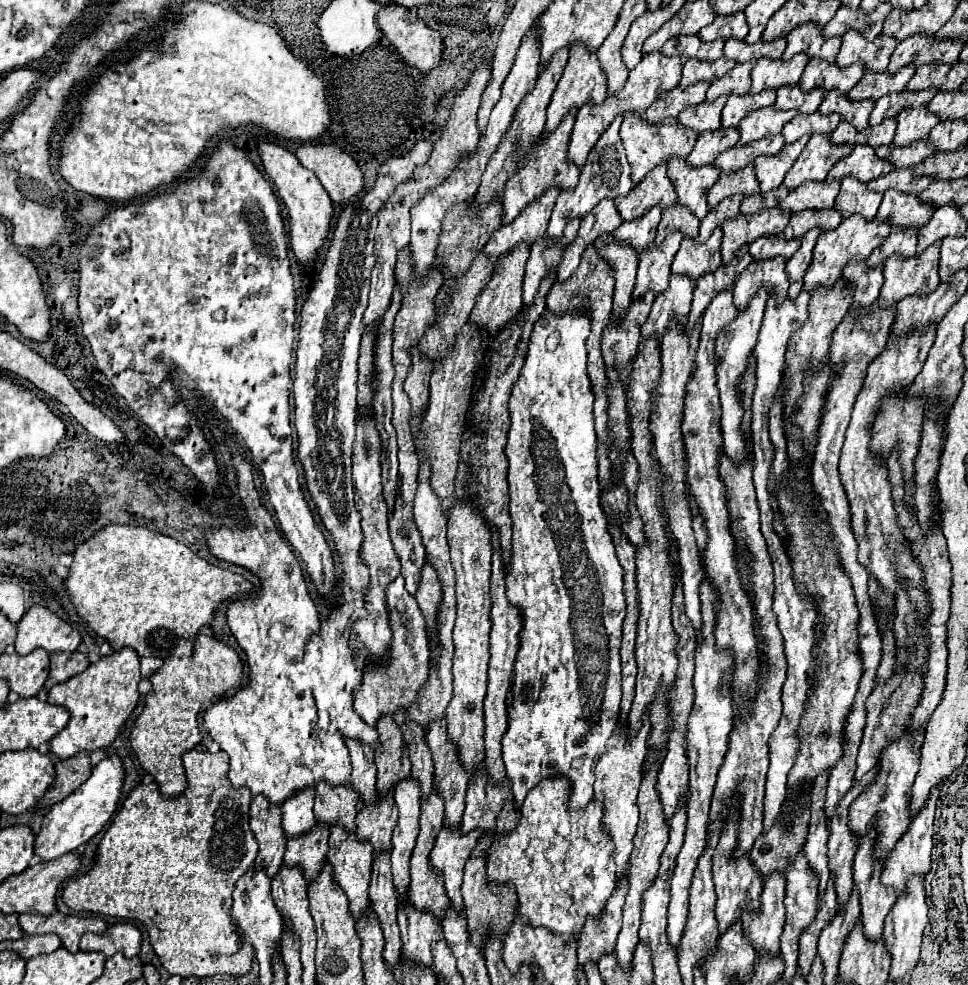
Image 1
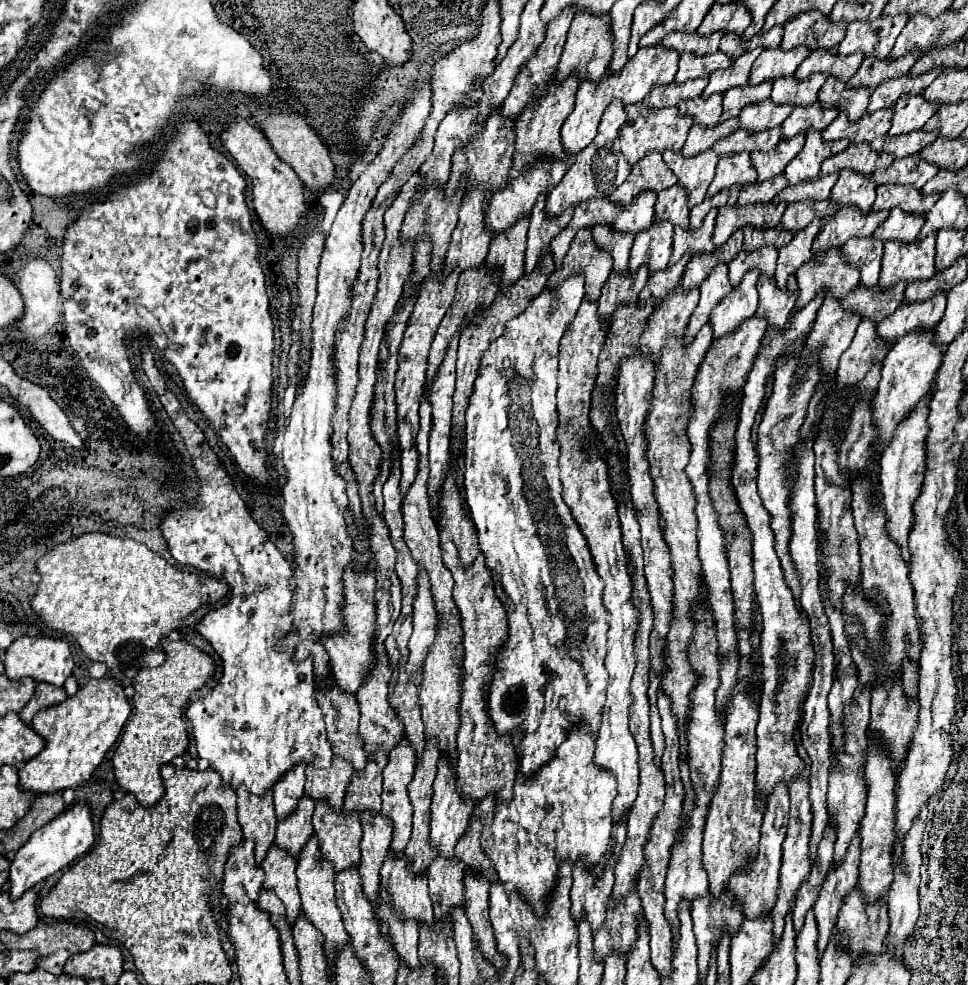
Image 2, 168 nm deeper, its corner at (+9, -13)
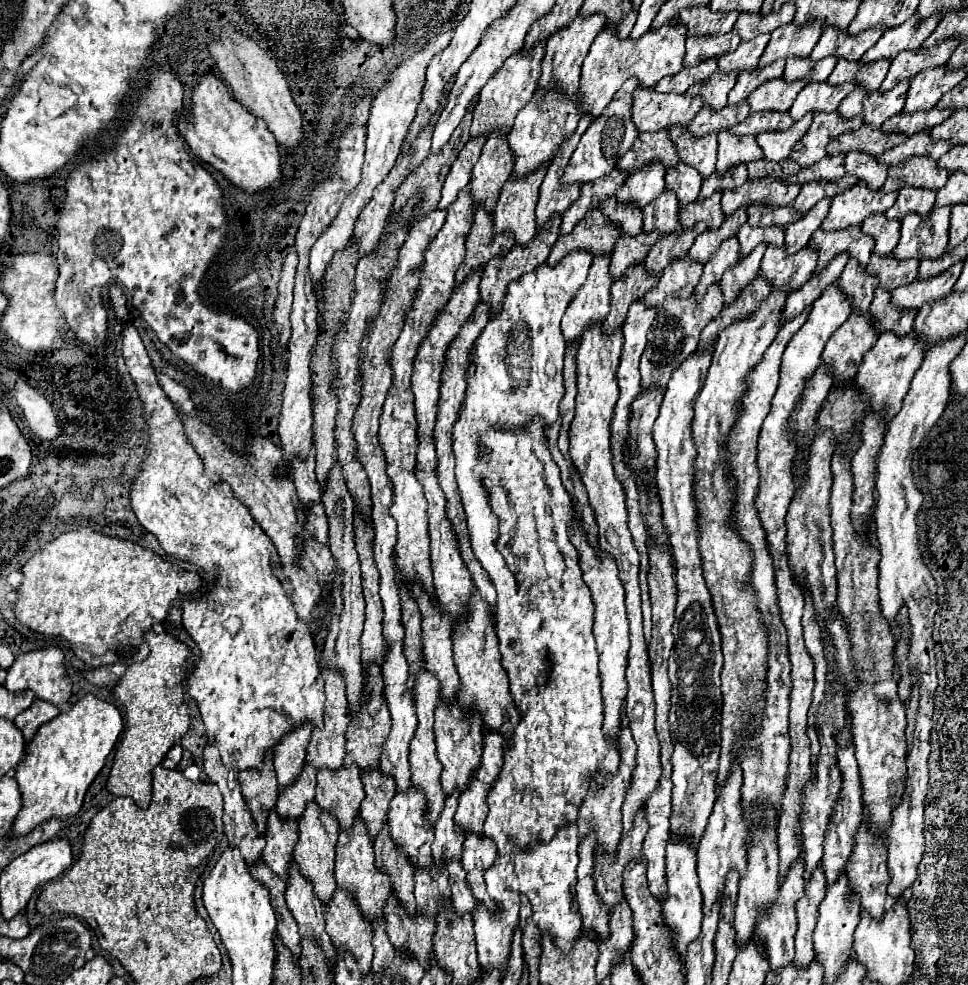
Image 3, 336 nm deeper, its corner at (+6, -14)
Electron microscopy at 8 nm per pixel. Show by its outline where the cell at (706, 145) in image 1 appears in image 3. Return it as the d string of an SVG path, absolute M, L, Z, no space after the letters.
M743 101L743 103L735 105L735 107L723 107L721 111L713 111L711 107L703 107L697 113L697 117L691 121L689 131L695 137L703 137L703 135L707 135L711 131L719 133L719 131L735 127L735 123L741 123L743 119L747 119L747 115L749 115L747 101Z

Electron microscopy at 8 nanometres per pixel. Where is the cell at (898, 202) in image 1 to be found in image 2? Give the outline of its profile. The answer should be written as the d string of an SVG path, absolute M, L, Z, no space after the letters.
M882 184L876 190L876 202L872 210L890 210L892 206L900 206L908 212L920 212L926 214L936 200L940 198L938 192L924 196L916 186L904 186L904 184Z

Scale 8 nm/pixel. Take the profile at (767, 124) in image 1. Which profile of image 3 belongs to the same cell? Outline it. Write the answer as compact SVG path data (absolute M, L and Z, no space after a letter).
M773 79L763 83L763 87L755 89L749 97L749 109L751 113L765 113L765 111L779 111L787 113L791 103L797 99L799 91L805 87L805 83L787 83L783 79Z

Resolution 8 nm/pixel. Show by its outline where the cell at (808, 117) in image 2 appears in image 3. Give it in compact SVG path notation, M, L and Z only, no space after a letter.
M809 83L805 89L797 95L793 107L789 109L789 115L793 121L799 121L807 113L819 113L819 111L835 111L843 97L855 89L855 83L843 83L843 85L829 85L829 83Z

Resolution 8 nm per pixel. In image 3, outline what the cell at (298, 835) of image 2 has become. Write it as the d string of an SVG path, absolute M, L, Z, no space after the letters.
M305 765L299 779L279 793L277 815L283 821L301 819L307 803L311 803L315 797L315 785L317 785L315 777L317 777L317 771L311 765Z

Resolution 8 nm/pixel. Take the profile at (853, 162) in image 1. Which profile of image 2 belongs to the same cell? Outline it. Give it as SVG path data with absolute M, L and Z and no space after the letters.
M858 142L858 144L850 144L844 152L826 158L822 162L820 174L830 174L830 172L836 172L836 170L854 168L854 170L870 176L872 170L888 168L888 164L892 160L894 160L894 154L878 154L870 148L868 142Z

